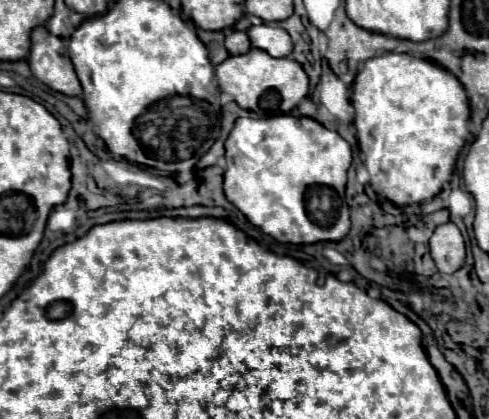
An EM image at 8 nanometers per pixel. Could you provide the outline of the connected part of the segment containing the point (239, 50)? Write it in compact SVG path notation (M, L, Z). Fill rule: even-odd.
M230 30L226 32L226 50L230 54L244 54L250 50L250 40L246 32L238 32L238 30Z

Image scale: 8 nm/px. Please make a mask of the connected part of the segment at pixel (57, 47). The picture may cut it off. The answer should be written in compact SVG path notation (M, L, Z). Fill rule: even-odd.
M44 26L34 28L28 64L32 74L48 88L66 96L80 96L80 80L74 72L74 66L61 39L52 36Z

